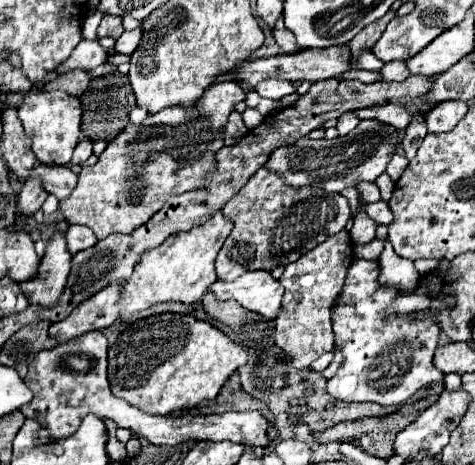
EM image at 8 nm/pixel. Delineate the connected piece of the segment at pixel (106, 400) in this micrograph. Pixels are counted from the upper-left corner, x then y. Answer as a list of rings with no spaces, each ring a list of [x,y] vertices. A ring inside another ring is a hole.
[[[87,332],[79,338],[73,338],[69,342],[63,342],[51,350],[41,350],[33,362],[29,364],[29,372],[25,376],[25,384],[33,390],[33,400],[21,408],[25,418],[35,418],[43,428],[51,430],[55,438],[67,438],[71,436],[81,420],[87,414],[93,414],[101,420],[109,418],[119,428],[129,430],[131,434],[147,438],[147,442],[155,446],[177,446],[187,440],[211,440],[211,442],[239,442],[251,448],[267,448],[275,438],[277,430],[275,424],[265,420],[259,410],[253,412],[225,412],[225,414],[211,414],[211,416],[153,416],[147,414],[125,400],[111,394],[109,380],[107,380],[107,348],[109,342],[103,332]],[[71,354],[87,356],[91,360],[91,366],[87,372],[75,372],[65,366],[65,358]]]

